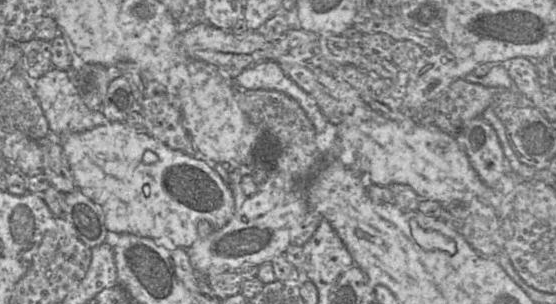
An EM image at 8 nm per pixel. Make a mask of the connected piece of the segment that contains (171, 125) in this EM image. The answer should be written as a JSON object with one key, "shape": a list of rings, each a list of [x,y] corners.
{"shape":[[[148,81],[141,104],[145,131],[174,150],[204,160],[214,168],[215,161],[198,152],[184,126],[178,97],[167,94],[157,81]]]}

